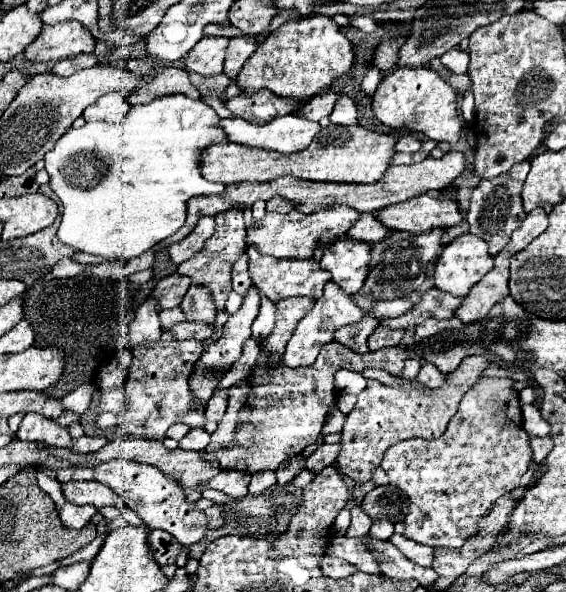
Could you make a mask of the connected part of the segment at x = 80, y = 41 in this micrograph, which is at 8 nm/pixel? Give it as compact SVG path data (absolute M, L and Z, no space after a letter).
M68 20L58 26L44 26L42 34L24 50L30 62L56 62L82 52L94 52L94 36L78 22Z

